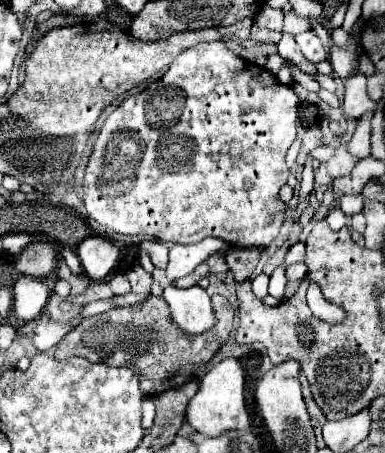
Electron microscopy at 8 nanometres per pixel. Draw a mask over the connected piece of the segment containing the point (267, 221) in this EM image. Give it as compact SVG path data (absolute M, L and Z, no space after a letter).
M200 42L192 46L192 50L184 50L166 70L166 74L152 82L146 90L128 96L104 122L94 150L90 154L86 174L84 174L84 206L98 224L118 232L118 234L132 234L132 236L152 236L160 242L174 242L174 244L194 244L202 242L208 236L222 238L230 246L248 248L248 246L268 246L276 236L286 218L288 206L278 198L278 190L288 180L288 166L284 162L288 148L296 138L296 124L298 124L298 106L300 98L292 90L292 86L280 84L266 68L260 68L252 62L246 62L232 54L224 42Z

